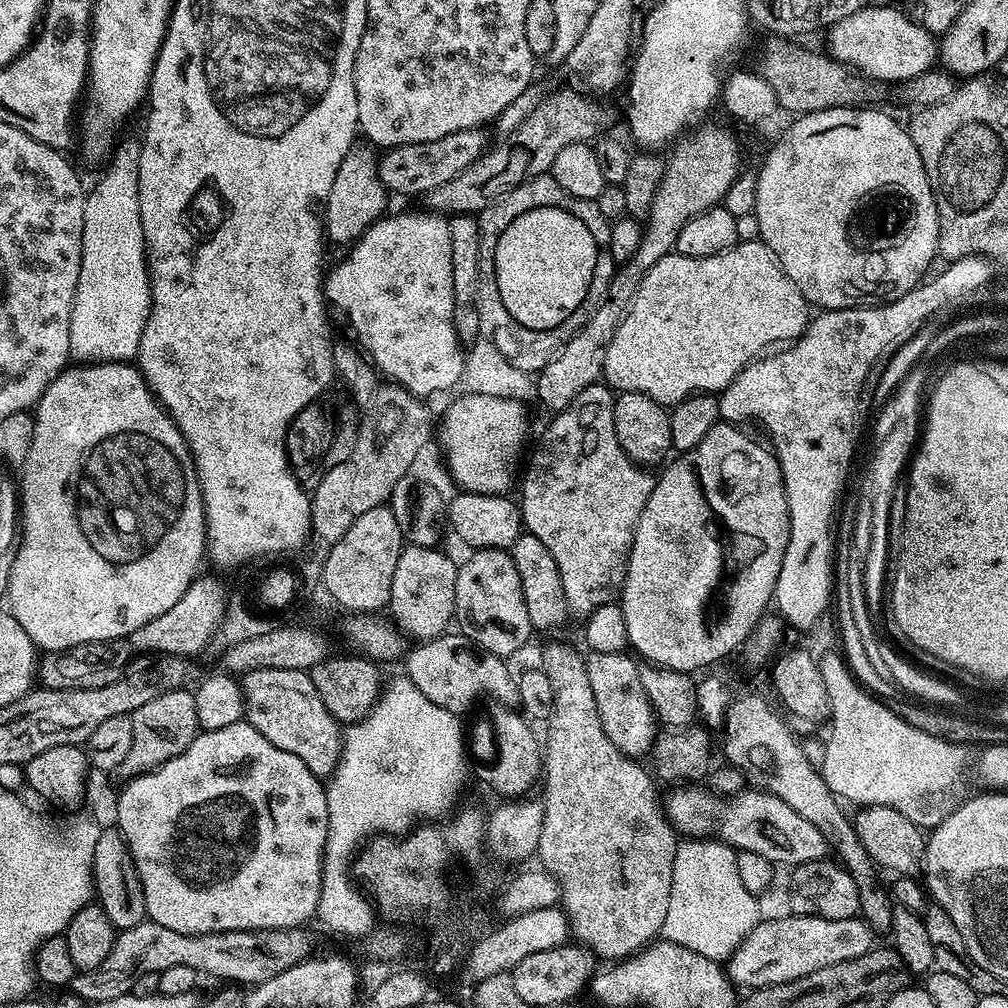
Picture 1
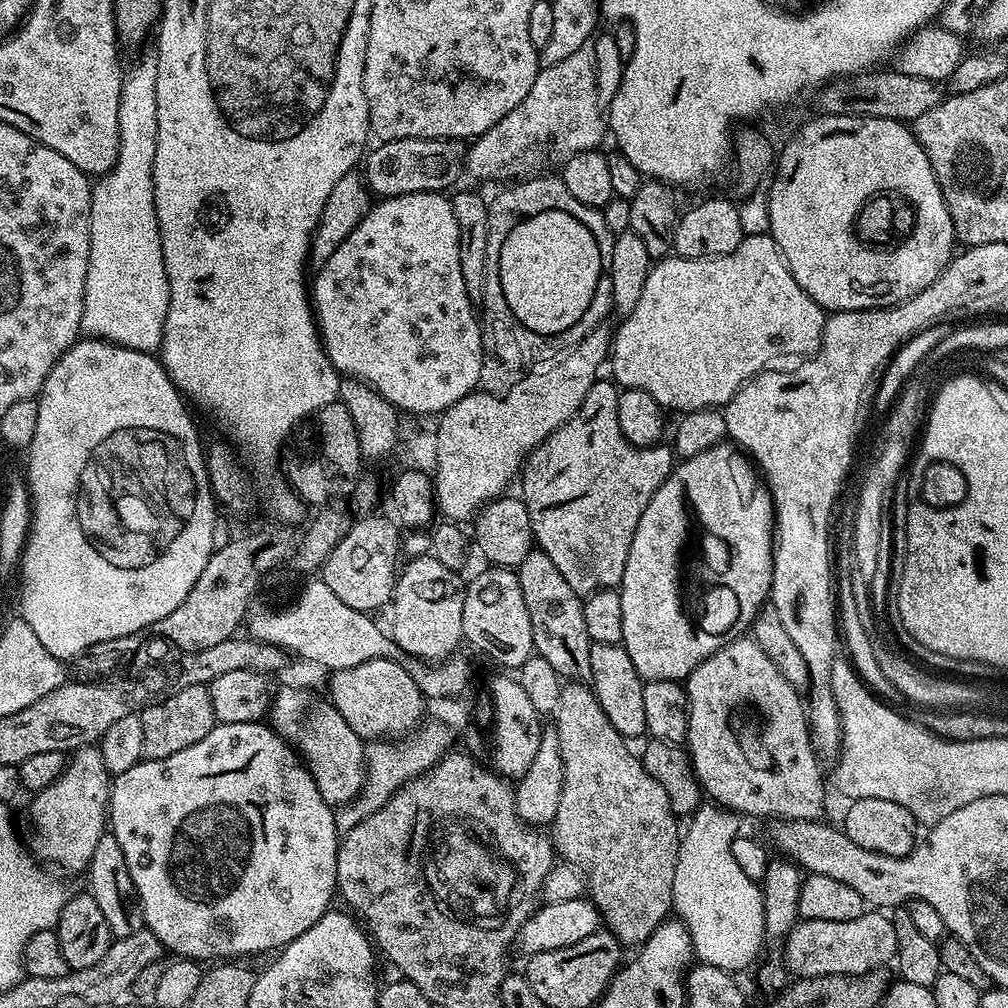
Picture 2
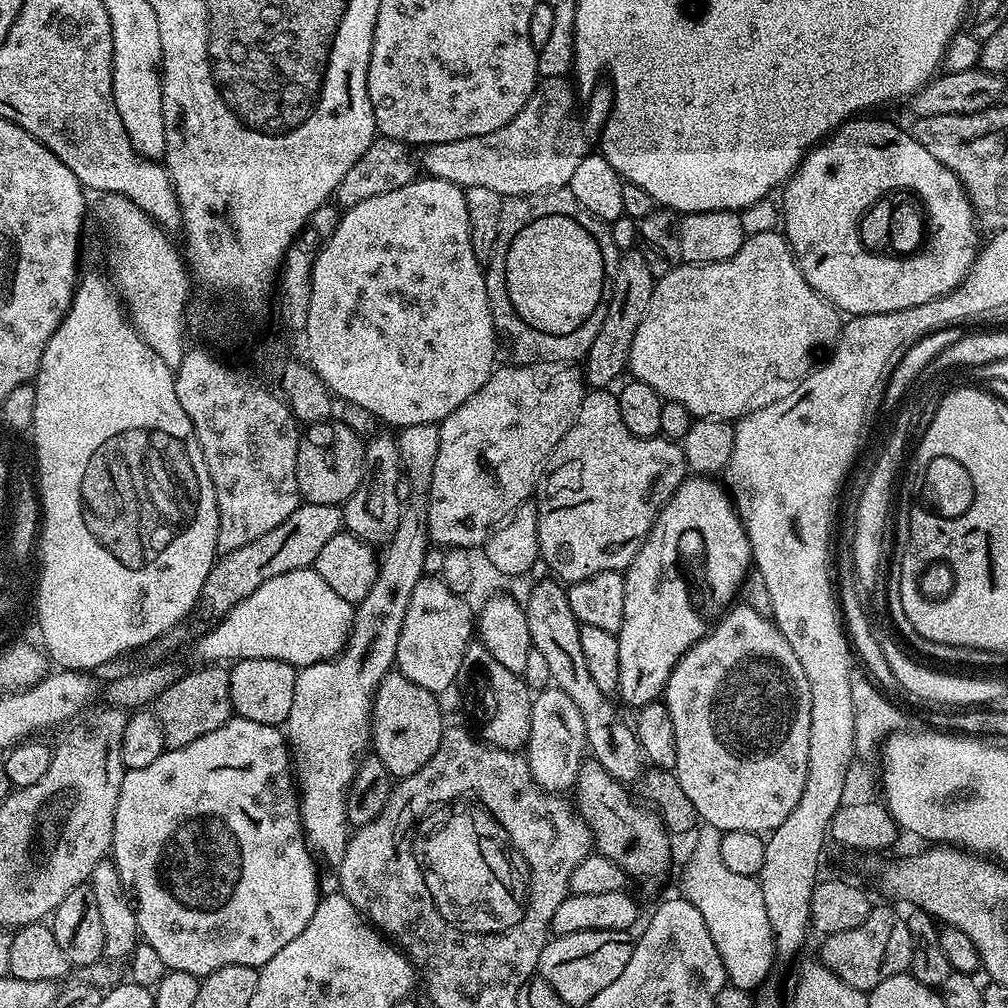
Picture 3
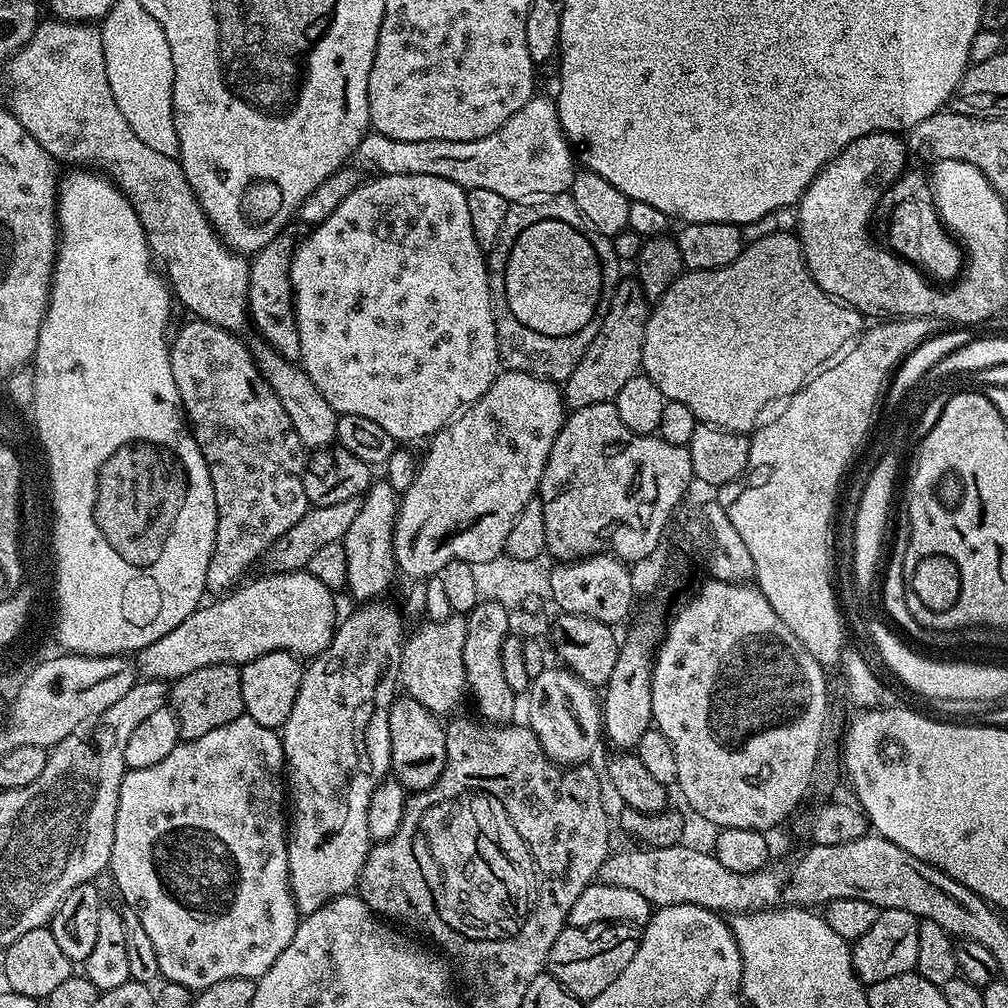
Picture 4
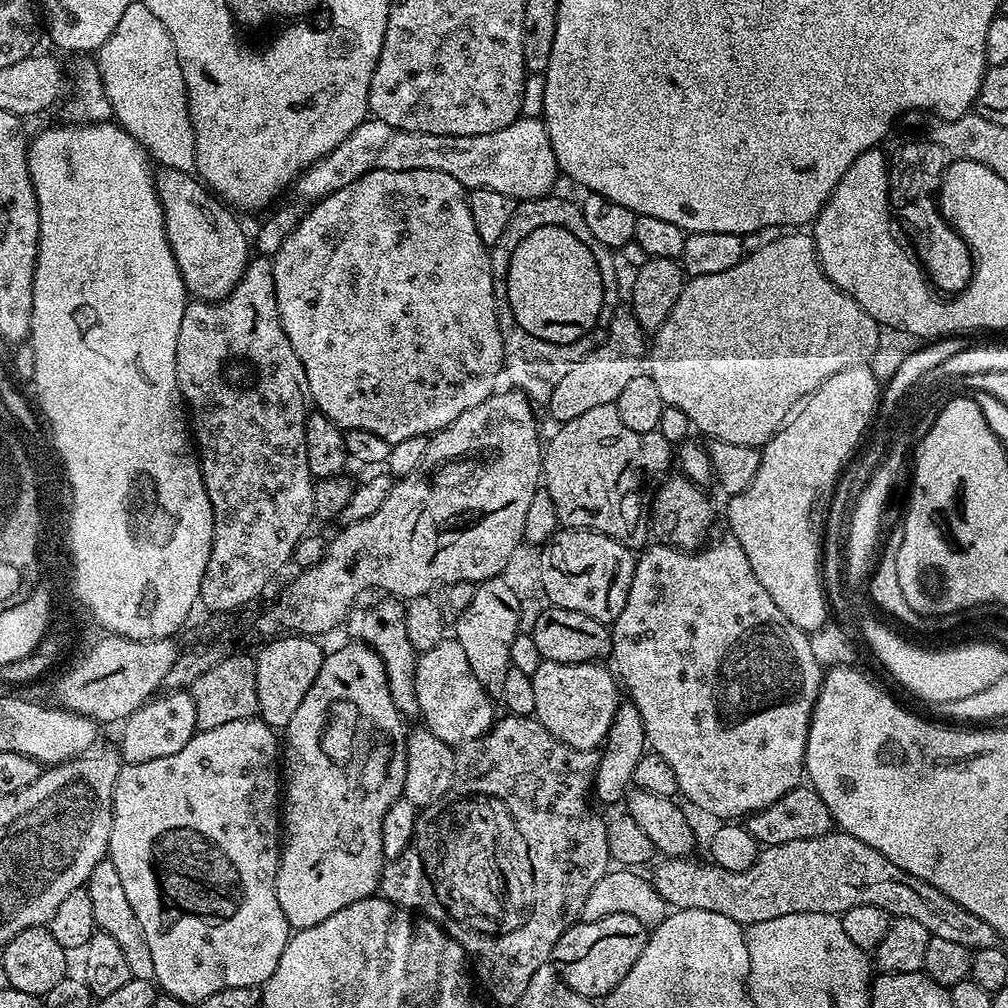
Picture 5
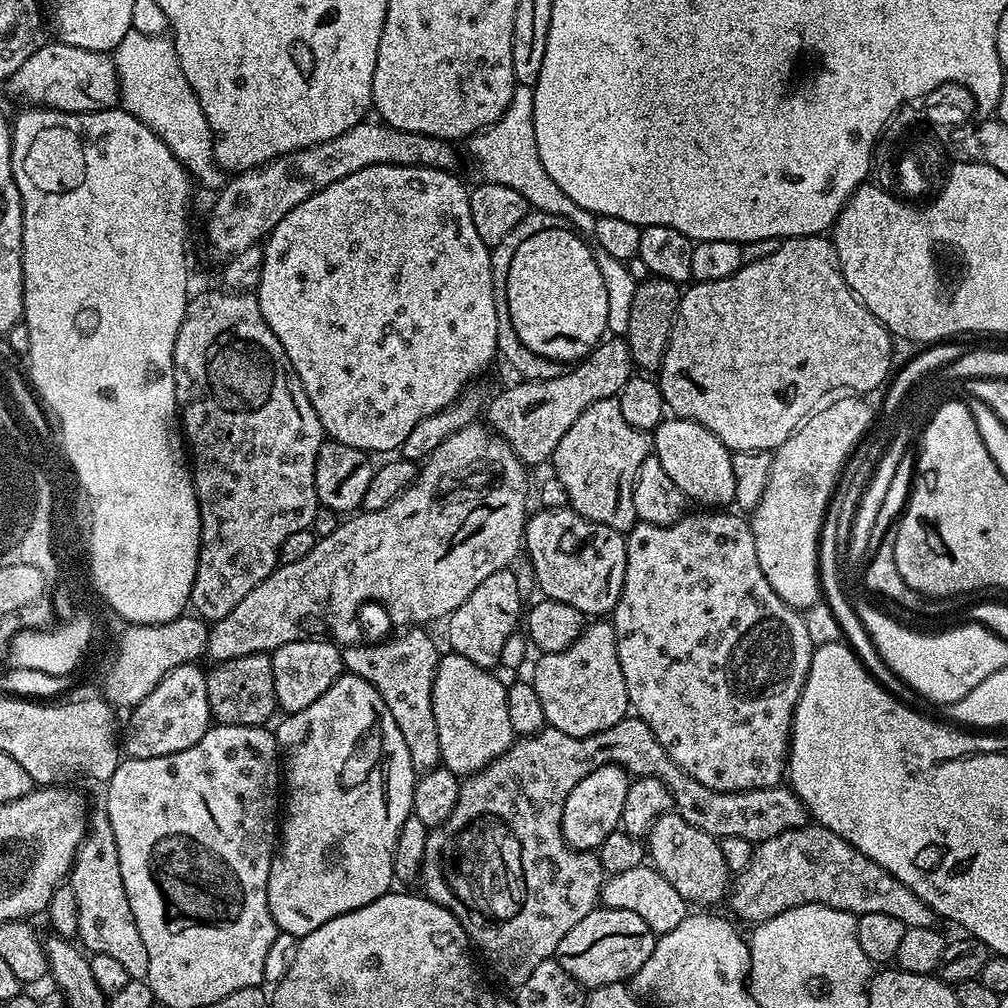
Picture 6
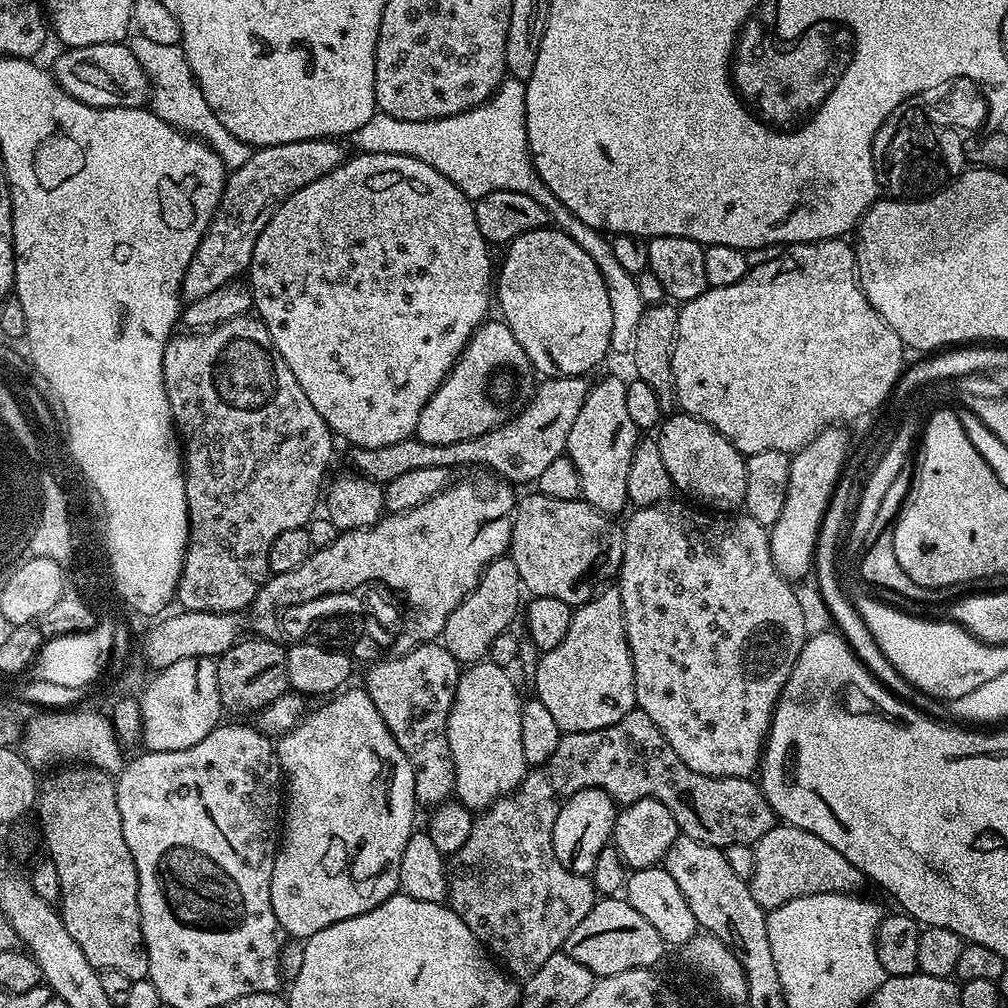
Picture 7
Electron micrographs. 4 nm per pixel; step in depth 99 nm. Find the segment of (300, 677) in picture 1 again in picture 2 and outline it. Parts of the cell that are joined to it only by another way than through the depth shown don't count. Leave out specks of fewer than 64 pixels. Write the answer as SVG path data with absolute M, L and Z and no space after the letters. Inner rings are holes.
M277 687L272 697L270 724L306 761L318 790L324 795L324 801L333 806L344 806L359 793L363 785L366 775L366 744L361 736L350 730L350 726L346 726L346 718L342 718L342 714L338 714L336 708L331 706L325 708L325 712L320 708L311 708L308 705L307 694L300 688Z

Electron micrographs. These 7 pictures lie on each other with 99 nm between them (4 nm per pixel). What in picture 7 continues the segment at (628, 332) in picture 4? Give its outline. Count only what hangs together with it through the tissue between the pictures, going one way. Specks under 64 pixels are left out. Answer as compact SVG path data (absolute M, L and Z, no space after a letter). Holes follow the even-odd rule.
M553 376L535 385L530 399L501 428L490 430L478 438L466 438L466 442L427 444L415 438L394 442L394 446L381 448L356 448L353 451L353 469L359 470L368 480L383 486L409 470L426 470L430 466L455 470L459 464L489 464L495 475L513 485L531 485L554 458L565 455L570 426L582 410L582 402L590 387L584 376Z

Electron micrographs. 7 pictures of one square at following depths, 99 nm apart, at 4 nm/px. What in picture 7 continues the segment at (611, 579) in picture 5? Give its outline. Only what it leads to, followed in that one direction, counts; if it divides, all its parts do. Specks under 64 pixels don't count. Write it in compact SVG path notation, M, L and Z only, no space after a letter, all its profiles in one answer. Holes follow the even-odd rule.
M532 490L532 493L530 493L529 496L521 495L519 497L518 503L516 505L516 510L515 510L515 512L512 513L511 518L512 518L512 543L510 545L510 555L512 557L512 561L514 562L514 566L518 566L518 574L520 575L521 585L523 585L523 587L525 589L527 589L527 591L529 588L529 590L530 590L529 593L531 593L532 596L545 596L546 598L558 598L559 600L561 600L562 602L566 602L567 604L571 604L573 606L579 606L581 604L586 603L587 600L591 600L594 593L597 591L597 589L599 589L601 587L601 585L603 585L605 582L608 582L608 581L603 582L603 580L608 580L611 578L611 576L613 579L613 577L615 577L617 575L617 573L619 573L619 571L620 571L620 563L622 562L622 554L624 553L624 530L623 530L623 527L621 527L621 525L619 523L615 524L615 522L612 521L615 519L613 519L613 517L611 515L609 515L609 513L599 512L597 510L597 508L595 508L594 506L590 506L582 498L579 500L563 500L562 498L550 498L549 496L543 496L543 494L541 492L539 492L539 490Z

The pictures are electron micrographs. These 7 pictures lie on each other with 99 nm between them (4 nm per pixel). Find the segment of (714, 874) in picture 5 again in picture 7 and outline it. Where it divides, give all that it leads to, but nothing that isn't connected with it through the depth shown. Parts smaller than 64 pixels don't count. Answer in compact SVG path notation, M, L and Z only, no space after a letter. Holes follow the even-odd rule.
M778 822L755 845L756 872L750 881L752 897L758 906L771 910L790 902L794 898L802 898L806 894L822 894L823 892L855 893L866 884L864 873L854 867L834 846L829 846L818 838L818 834L810 834L810 830L802 830L793 824Z

